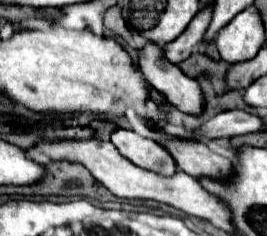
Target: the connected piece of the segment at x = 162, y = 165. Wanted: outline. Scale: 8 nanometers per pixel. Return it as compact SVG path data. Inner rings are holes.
M117 129L111 137L111 143L133 165L137 165L141 169L147 169L147 171L153 171L153 173L159 173L163 177L175 175L175 167L177 167L175 159L157 141L143 139L135 131Z

